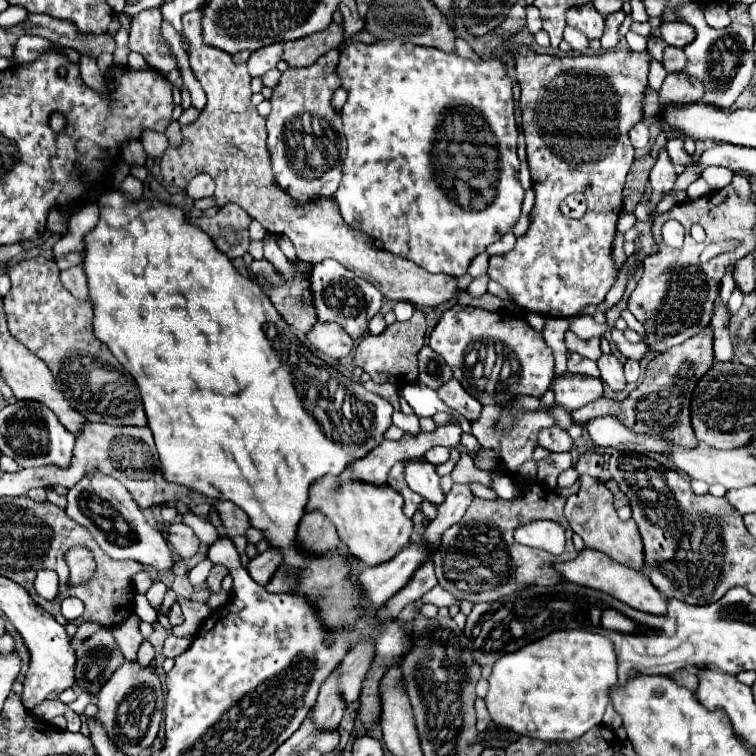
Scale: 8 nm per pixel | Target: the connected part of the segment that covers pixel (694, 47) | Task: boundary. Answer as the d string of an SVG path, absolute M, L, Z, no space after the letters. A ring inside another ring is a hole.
M689 1L677 9L677 19L689 23L695 29L695 39L683 47L687 55L685 73L691 77L697 77L705 85L705 97L703 103L713 103L717 107L729 109L737 95L749 85L753 69L755 69L755 53L753 53L753 41L755 31L749 25L731 23L725 29L713 29L705 23L703 11L695 1Z

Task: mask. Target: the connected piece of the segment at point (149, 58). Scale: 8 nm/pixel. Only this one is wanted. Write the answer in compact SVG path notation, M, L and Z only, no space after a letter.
M159 7L145 9L143 17L133 17L129 49L141 53L149 65L153 65L155 69L161 69L171 79L171 83L177 89L181 89L183 81L181 81L177 63L175 63L173 55L169 53L169 47L159 37L161 21L163 21L163 17L161 17Z

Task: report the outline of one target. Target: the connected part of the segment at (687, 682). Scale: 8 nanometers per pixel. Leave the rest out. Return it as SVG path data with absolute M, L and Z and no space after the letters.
M675 671L673 675L671 675L677 683L681 683L683 687L687 687L687 689L691 689L691 691L695 691L695 687L697 687L697 675L693 673L693 671Z

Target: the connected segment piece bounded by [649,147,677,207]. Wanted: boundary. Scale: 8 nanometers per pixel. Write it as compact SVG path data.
M667 147L659 149L659 155L657 155L657 161L655 161L655 167L651 169L649 181L651 181L649 201L651 201L651 207L655 207L661 201L661 195L671 191L675 181L677 181L677 173L675 173L675 167L669 159Z

